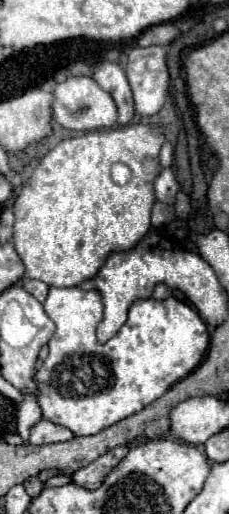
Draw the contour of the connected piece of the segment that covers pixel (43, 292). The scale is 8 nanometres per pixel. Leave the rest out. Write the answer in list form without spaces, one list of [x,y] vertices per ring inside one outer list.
[[[28,279],[28,281],[24,281],[22,287],[24,287],[30,295],[34,295],[38,301],[44,301],[44,297],[48,295],[48,285],[42,283],[42,281],[32,281],[32,279]]]

